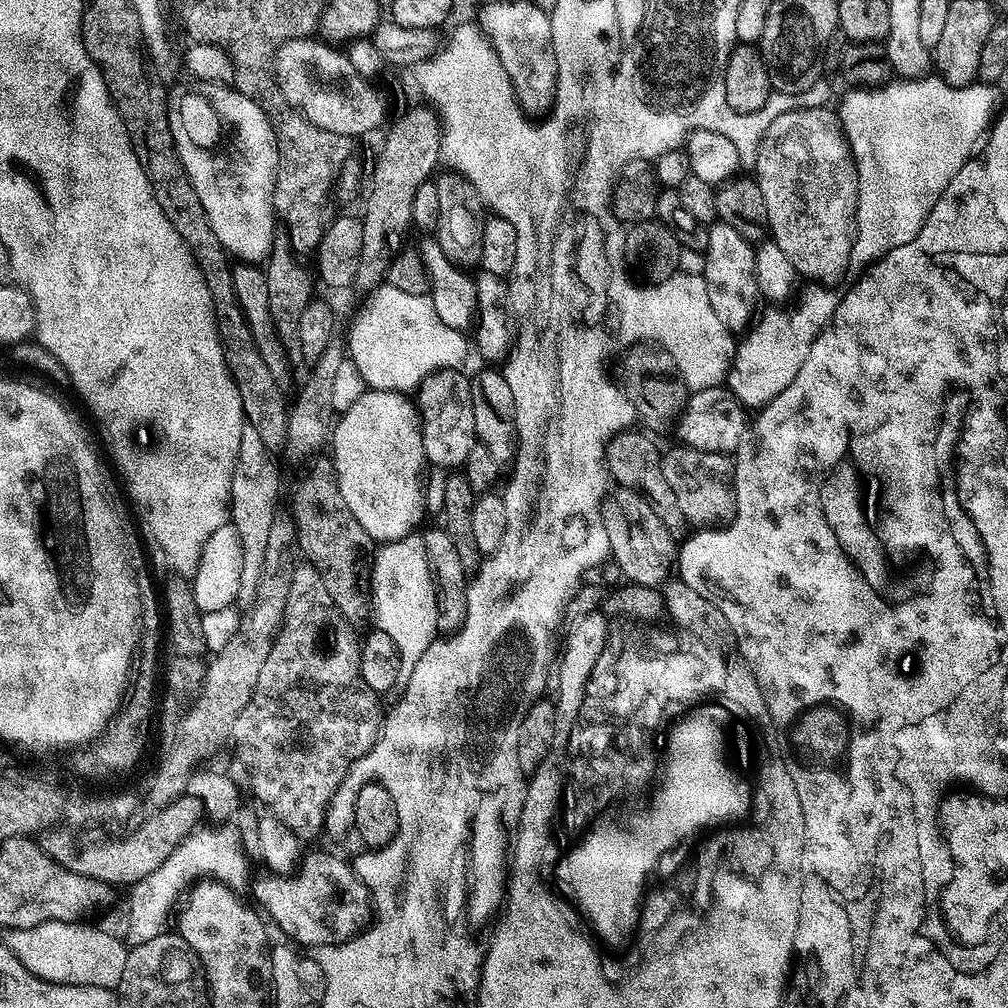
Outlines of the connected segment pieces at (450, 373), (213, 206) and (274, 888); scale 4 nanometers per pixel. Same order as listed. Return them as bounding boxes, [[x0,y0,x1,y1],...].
[[418,368,476,466],[168,84,278,265],[255,852,373,950]]

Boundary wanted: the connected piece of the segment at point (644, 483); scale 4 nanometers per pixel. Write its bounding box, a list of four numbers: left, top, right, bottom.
[604,431,686,537]

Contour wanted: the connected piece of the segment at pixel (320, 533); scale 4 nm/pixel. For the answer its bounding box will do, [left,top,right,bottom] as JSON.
[290,459,374,626]

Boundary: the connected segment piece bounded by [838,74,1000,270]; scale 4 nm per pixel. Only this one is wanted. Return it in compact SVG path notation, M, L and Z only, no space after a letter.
M929 74L922 80L901 80L896 78L882 88L862 88L849 91L849 96L841 102L840 108L838 107L840 125L844 128L844 137L848 140L848 145L852 147L852 156L856 159L856 169L858 170L856 238L854 246L850 250L849 269L860 268L859 270L867 270L871 268L877 260L880 260L890 250L894 250L898 246L906 246L906 242L910 242L910 238L914 238L918 234L918 230L922 230L934 202L938 202L938 198L942 194L942 190L946 190L950 178L954 178L954 174L958 174L958 170L962 170L964 163L972 159L978 145L985 139L986 133L989 131L990 125L998 112L996 103L999 102L1000 96L995 92L996 90L993 85L981 82L968 84L964 88L955 88L945 80L940 79L939 75Z

